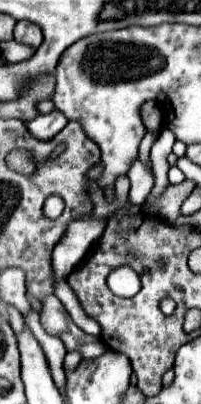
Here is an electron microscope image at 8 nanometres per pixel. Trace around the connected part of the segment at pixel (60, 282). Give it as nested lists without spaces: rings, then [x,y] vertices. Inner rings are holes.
[[[82,215],[80,219],[76,219],[76,221],[72,221],[72,223],[68,225],[68,229],[66,229],[64,237],[58,241],[58,245],[56,245],[56,247],[54,247],[54,251],[52,251],[54,295],[56,295],[62,303],[64,303],[64,307],[66,307],[66,311],[70,313],[70,317],[74,319],[74,323],[76,323],[82,331],[86,331],[88,335],[96,335],[96,337],[100,337],[100,325],[84,313],[84,309],[82,309],[82,305],[80,305],[78,297],[74,295],[72,287],[68,285],[68,275],[74,271],[74,267],[76,267],[76,265],[80,265],[80,263],[82,263],[82,259],[88,255],[88,251],[90,251],[90,249],[98,243],[100,235],[104,233],[104,227],[106,227],[104,219],[94,219],[92,215]]]

